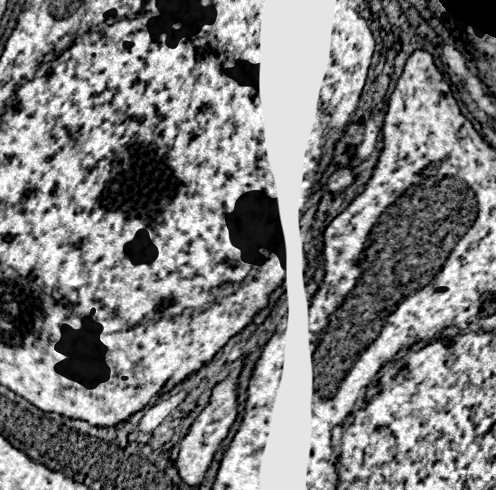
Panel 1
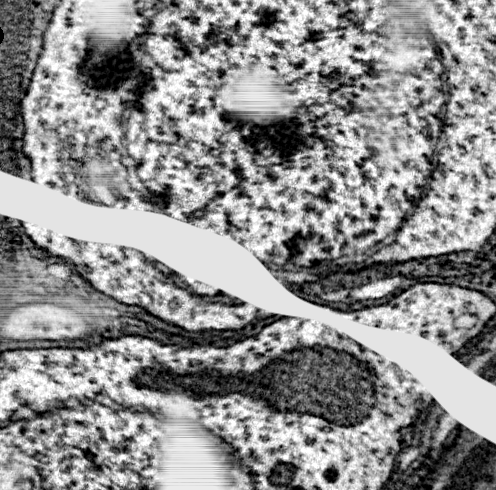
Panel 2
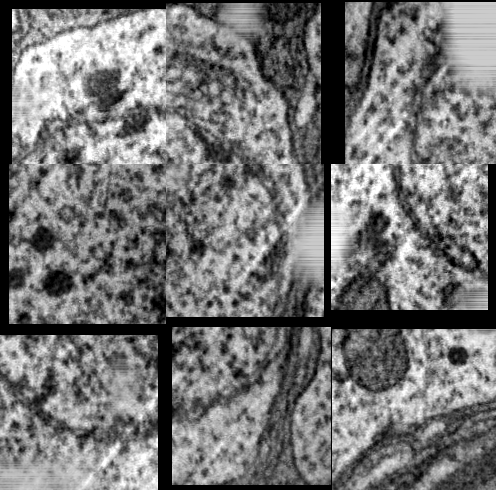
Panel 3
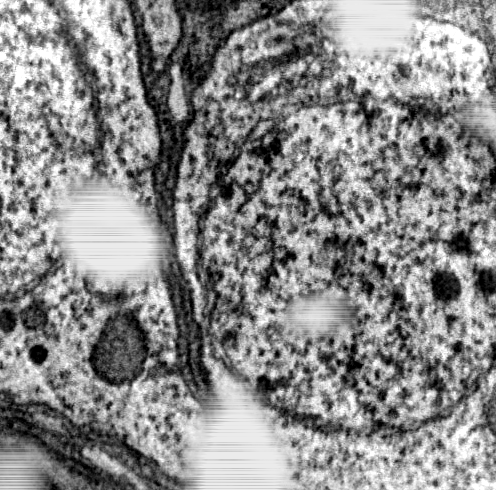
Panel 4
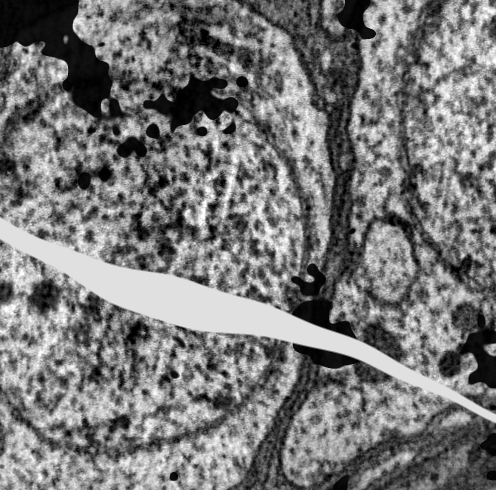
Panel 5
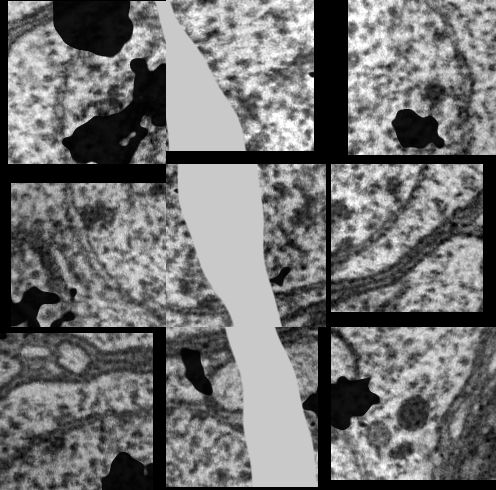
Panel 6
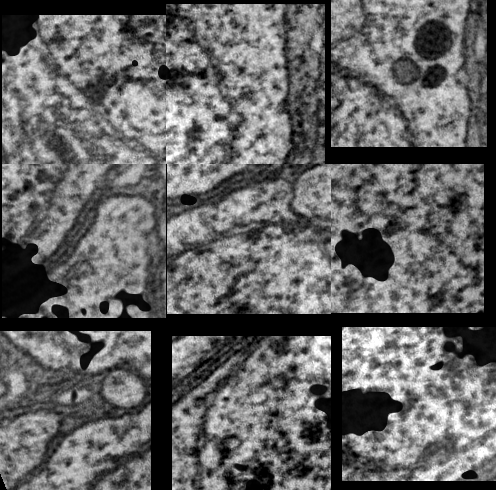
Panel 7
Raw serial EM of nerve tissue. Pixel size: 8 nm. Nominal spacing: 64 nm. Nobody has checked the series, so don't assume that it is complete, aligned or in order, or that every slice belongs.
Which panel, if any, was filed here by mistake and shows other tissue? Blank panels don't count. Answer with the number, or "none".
none

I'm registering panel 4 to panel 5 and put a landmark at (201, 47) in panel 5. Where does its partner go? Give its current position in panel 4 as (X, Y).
(299, 59)

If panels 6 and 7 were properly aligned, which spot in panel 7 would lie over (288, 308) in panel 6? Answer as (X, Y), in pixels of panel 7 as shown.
(469, 457)

